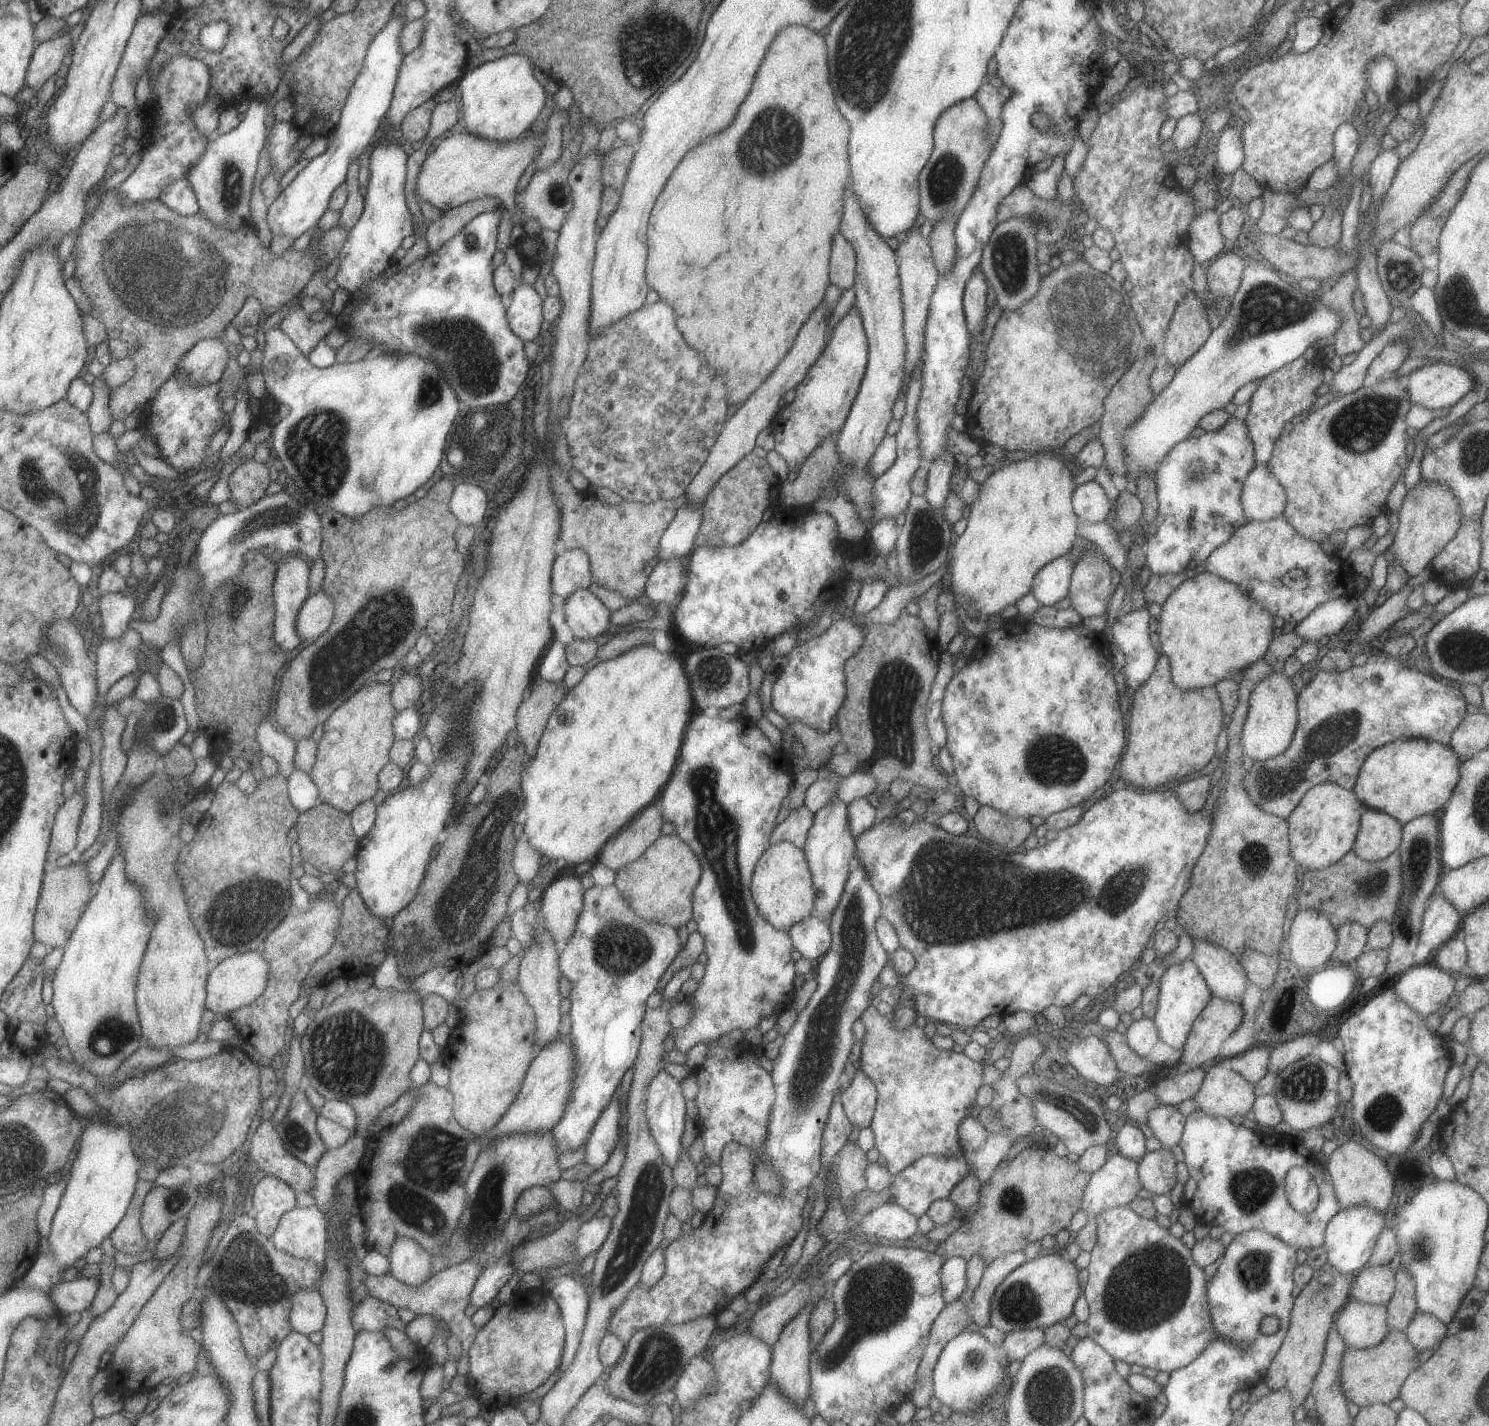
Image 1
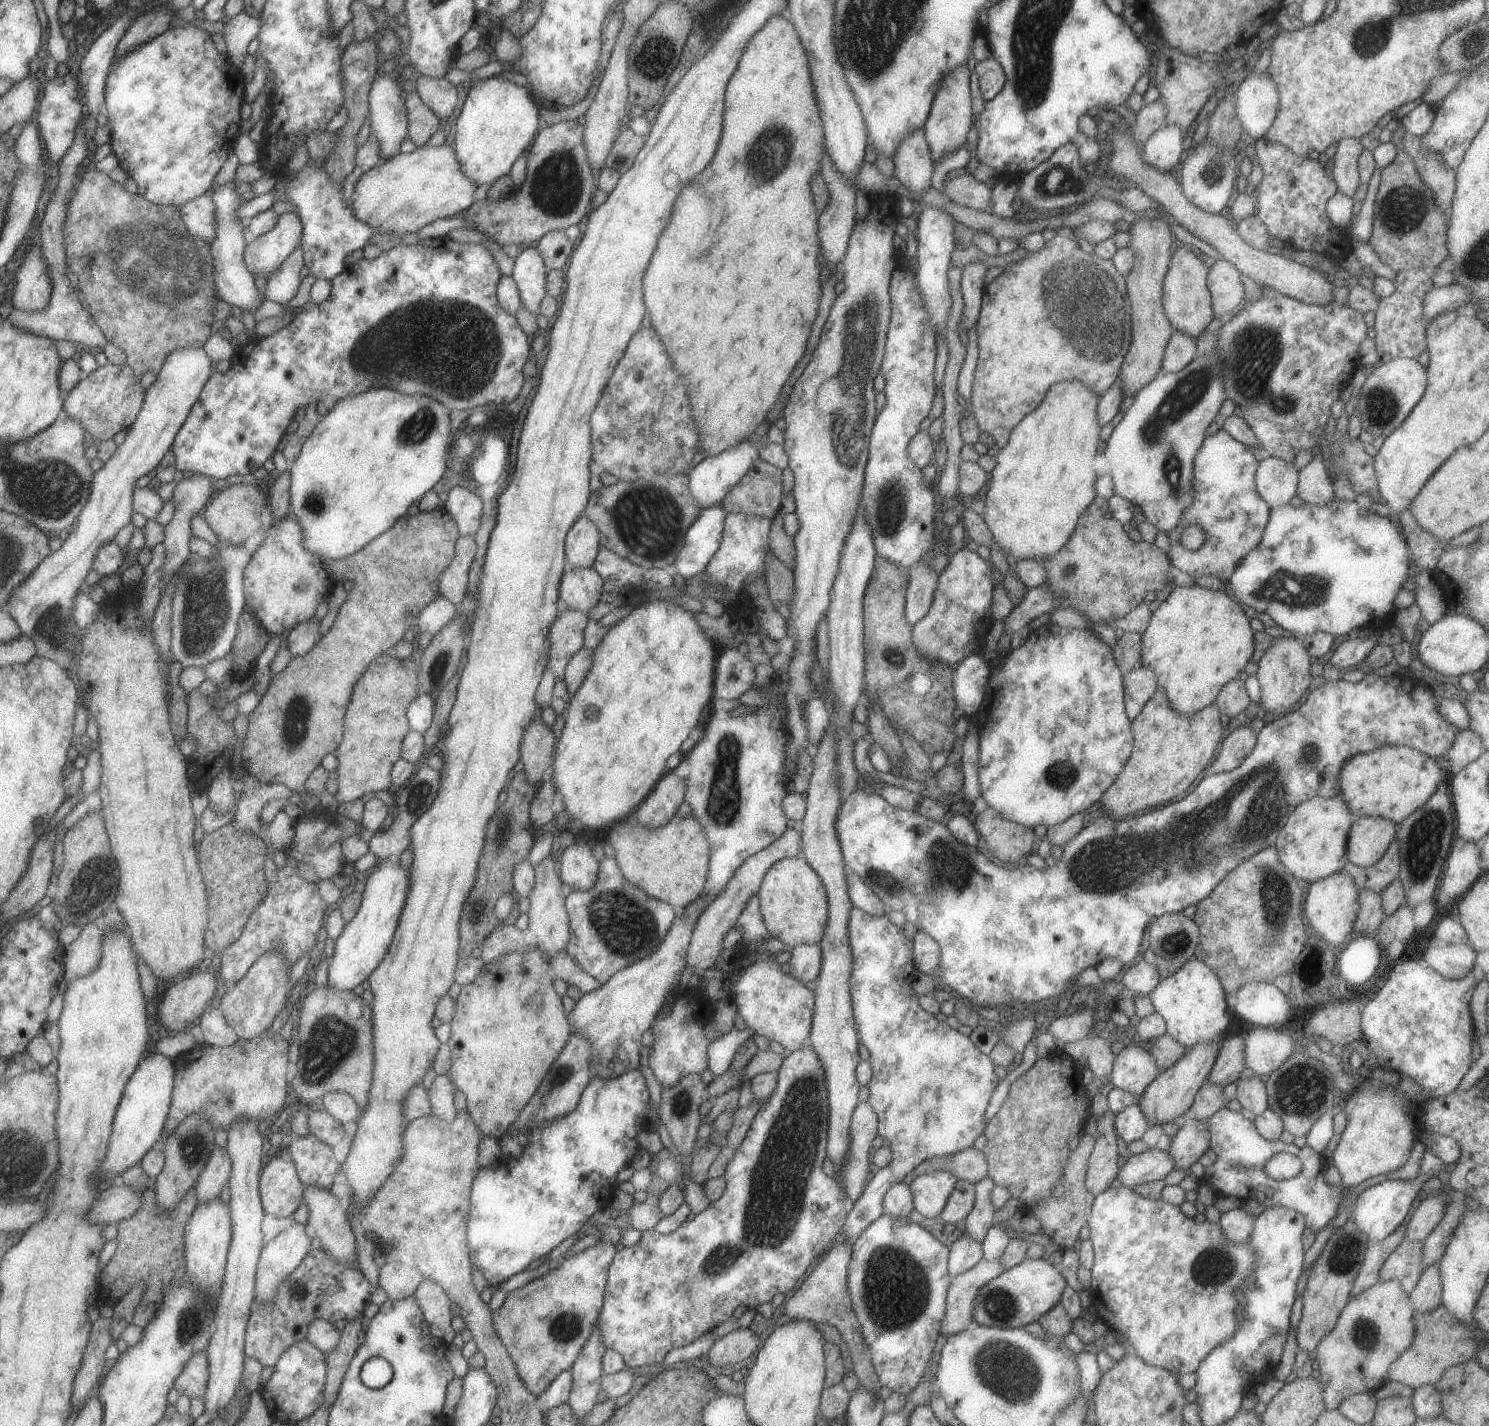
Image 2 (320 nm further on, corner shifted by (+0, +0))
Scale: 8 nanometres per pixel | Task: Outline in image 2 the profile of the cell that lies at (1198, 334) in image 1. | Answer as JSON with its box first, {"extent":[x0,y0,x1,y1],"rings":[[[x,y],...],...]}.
{"extent":[1163,242,1215,338],"rings":[[[1176,242],[1164,277],[1163,307],[1172,328],[1196,338],[1215,318],[1211,292],[1207,285],[1208,273],[1209,268],[1196,256],[1194,249]]]}

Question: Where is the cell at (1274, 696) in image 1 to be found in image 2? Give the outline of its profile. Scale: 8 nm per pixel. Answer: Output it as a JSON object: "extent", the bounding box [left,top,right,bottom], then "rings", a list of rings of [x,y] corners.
{"extent":[1256,631,1312,713],"rings":[[[1288,631],[1279,637],[1274,637],[1273,643],[1262,655],[1258,662],[1256,678],[1261,684],[1261,704],[1266,713],[1286,712],[1293,710],[1308,693],[1308,686],[1312,682],[1310,661],[1311,654],[1303,645],[1303,641],[1296,634]]]}

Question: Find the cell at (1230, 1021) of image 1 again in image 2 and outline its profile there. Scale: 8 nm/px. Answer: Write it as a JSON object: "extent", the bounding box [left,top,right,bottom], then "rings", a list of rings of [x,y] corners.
{"extent":[1138,1042,1220,1126],"rings":[[[1215,1042],[1194,1045],[1173,1067],[1161,1072],[1156,1080],[1147,1086],[1138,1103],[1150,1126],[1175,1121],[1178,1116],[1190,1110],[1196,1093],[1209,1080],[1212,1067],[1218,1058],[1219,1048],[1220,1044]]]}

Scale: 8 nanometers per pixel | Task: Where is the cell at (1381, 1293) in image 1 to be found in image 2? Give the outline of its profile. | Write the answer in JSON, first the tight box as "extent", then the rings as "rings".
{"extent":[1380,1241,1425,1294],"rings":[[[1402,1241],[1382,1265],[1380,1281],[1396,1279],[1401,1282],[1404,1292],[1410,1294],[1425,1269],[1423,1248],[1423,1241]]]}

